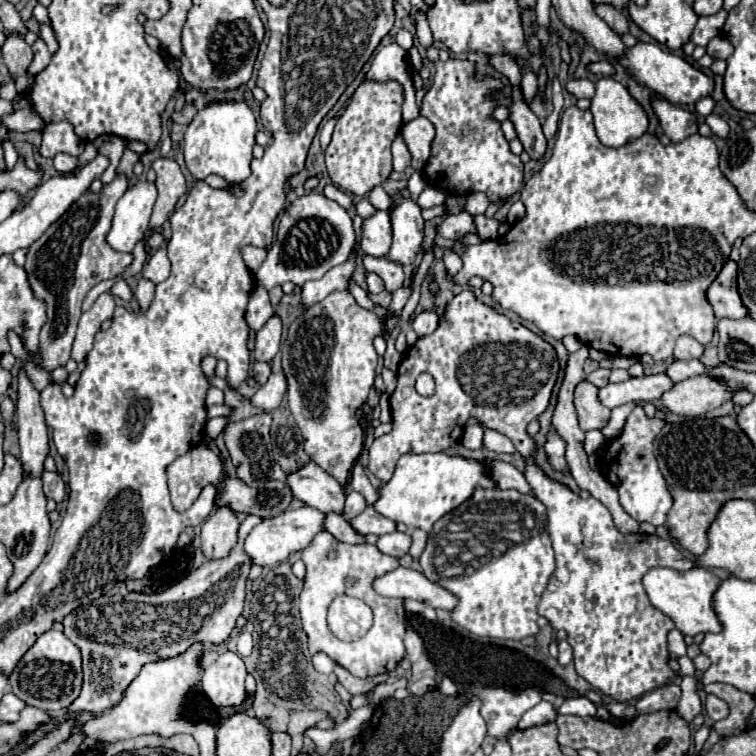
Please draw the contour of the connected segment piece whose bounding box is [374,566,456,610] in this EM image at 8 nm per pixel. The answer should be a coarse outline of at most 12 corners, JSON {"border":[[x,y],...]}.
{"border":[[404,566],[378,576],[380,596],[452,610],[456,596]]}

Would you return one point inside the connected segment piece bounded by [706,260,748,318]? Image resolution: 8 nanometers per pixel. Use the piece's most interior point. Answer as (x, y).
(722, 294)

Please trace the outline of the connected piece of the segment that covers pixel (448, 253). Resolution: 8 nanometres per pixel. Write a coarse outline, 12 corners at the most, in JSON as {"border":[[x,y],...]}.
{"border":[[444,250],[442,260],[446,270],[456,274],[462,260],[454,250]]}

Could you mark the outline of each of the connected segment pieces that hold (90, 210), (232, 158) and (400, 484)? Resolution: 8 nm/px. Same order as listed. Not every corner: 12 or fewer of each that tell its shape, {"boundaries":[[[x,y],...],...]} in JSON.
{"boundaries":[[[90,190],[28,250],[48,304],[40,368],[70,360],[80,306],[132,254],[104,240],[126,190]],[[206,104],[184,134],[194,180],[250,176],[256,119]],[[404,454],[376,512],[430,532],[474,488],[482,462]]]}

